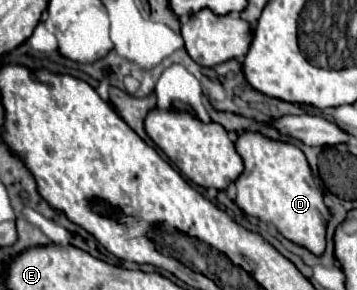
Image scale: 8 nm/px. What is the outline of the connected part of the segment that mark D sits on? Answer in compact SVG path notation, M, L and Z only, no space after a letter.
M243 132L237 138L235 148L245 164L243 174L235 182L235 204L245 214L273 224L293 244L307 248L315 256L321 256L327 244L325 236L331 214L323 202L321 188L317 188L313 180L305 154L289 142L269 140L257 132Z

